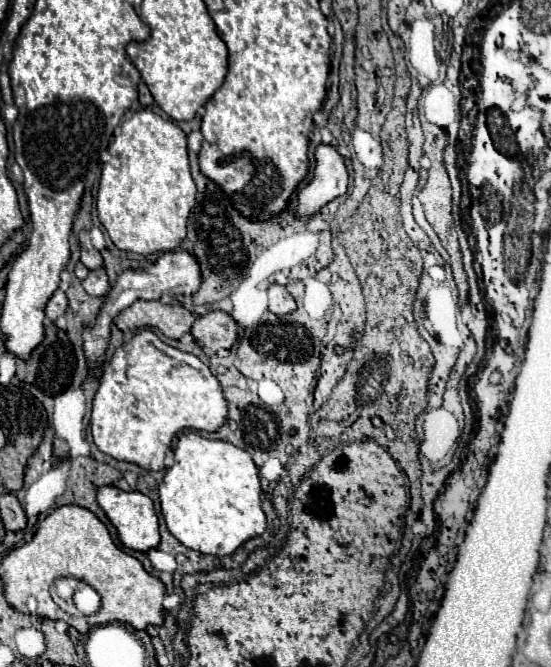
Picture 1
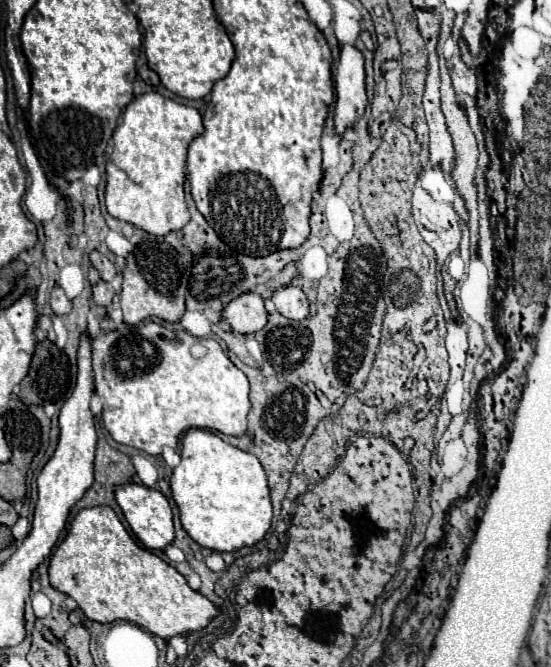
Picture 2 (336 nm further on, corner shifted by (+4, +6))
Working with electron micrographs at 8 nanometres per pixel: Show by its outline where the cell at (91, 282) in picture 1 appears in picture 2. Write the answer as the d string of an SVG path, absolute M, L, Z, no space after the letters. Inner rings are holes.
M100 281L98 285L94 285L92 287L92 293L94 293L94 301L98 305L104 305L104 307L108 307L112 303L112 299L116 297L114 287L110 283L106 283L106 281Z

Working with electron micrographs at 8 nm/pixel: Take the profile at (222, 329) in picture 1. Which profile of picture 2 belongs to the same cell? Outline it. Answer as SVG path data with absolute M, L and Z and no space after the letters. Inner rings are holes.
M244 293L226 305L222 317L230 323L234 333L242 333L242 335L256 333L268 321L264 297L258 293Z

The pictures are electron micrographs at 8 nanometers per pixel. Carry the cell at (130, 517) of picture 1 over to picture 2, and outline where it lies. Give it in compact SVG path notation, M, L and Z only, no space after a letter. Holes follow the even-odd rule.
M126 483L116 487L116 501L122 507L134 535L146 549L166 549L174 541L174 521L172 521L172 507L168 499L150 487L138 483Z

